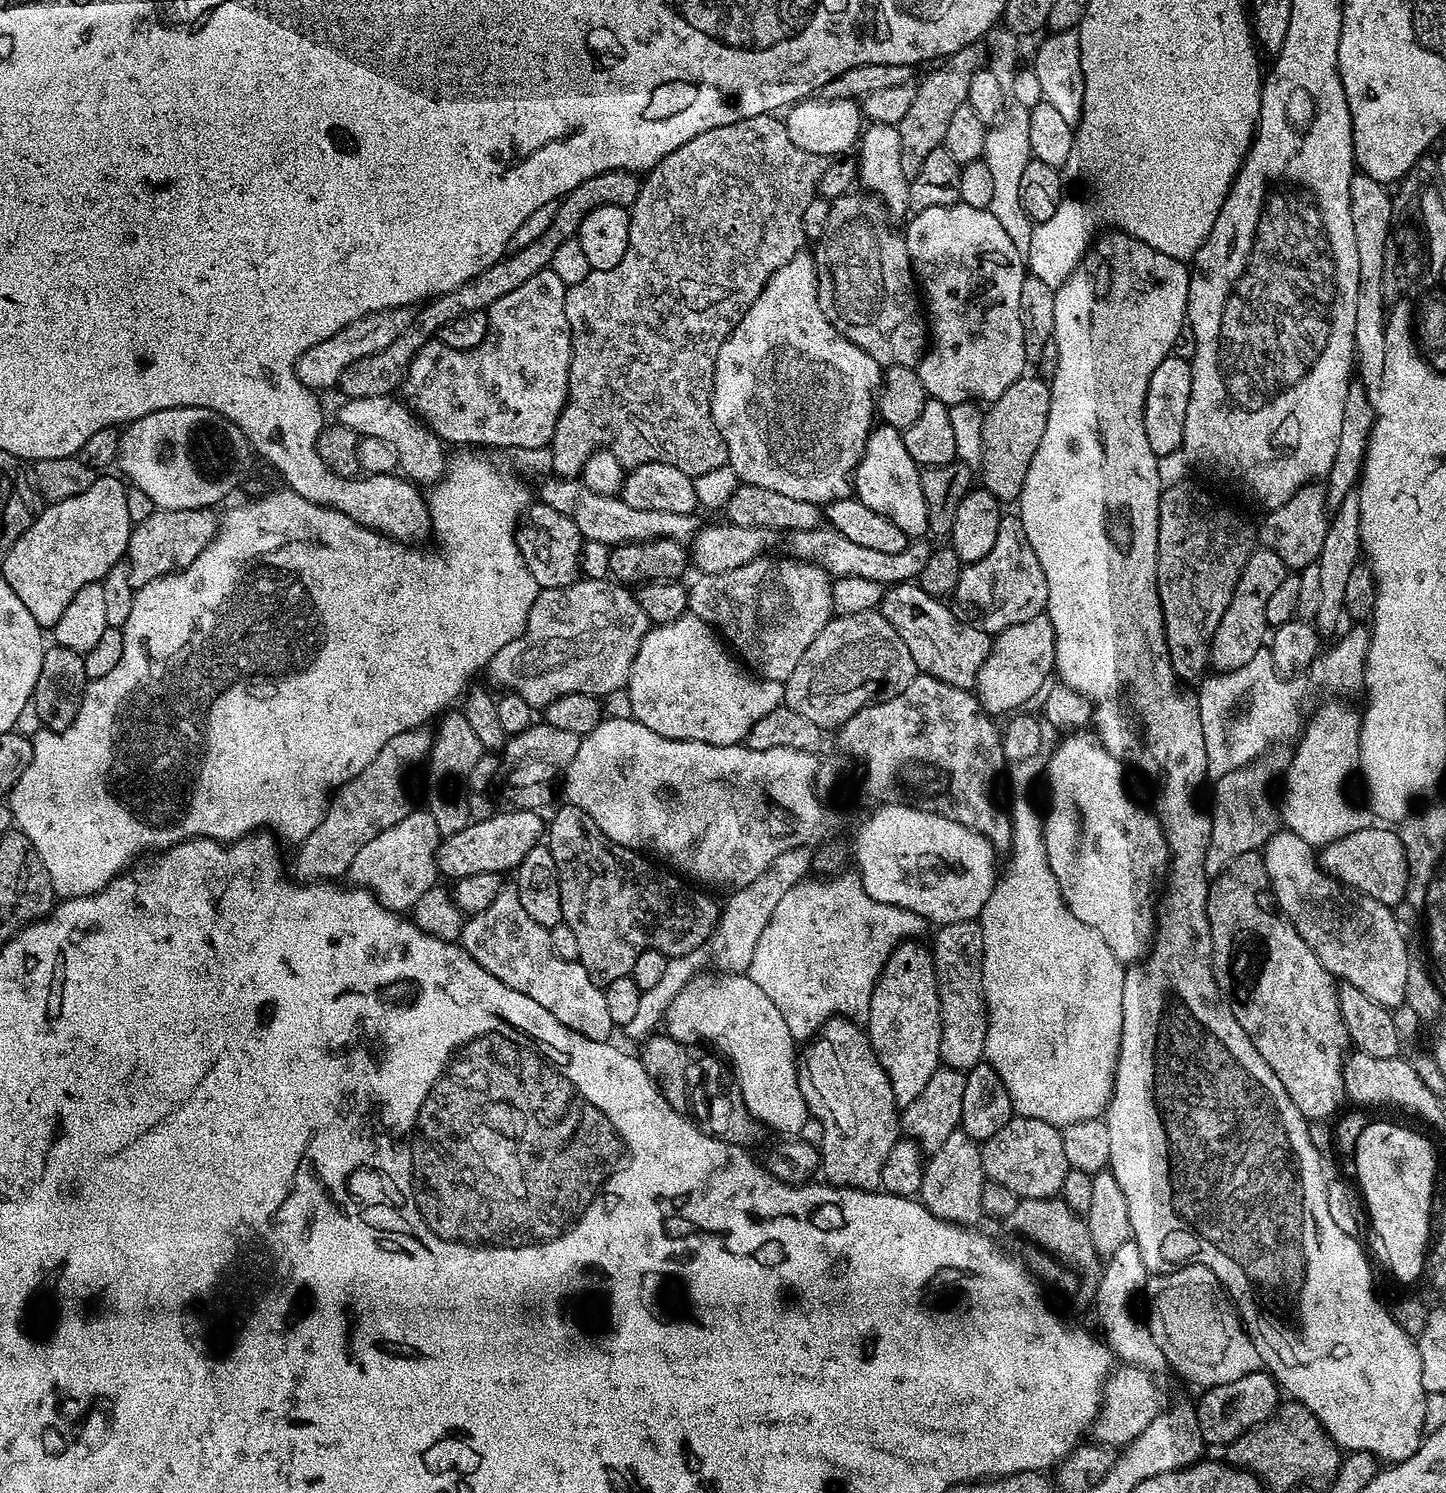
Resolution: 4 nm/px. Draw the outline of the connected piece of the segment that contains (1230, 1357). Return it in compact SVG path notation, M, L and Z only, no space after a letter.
M1186 1264L1170 1272L1149 1275L1146 1292L1152 1295L1146 1323L1171 1371L1207 1390L1261 1371L1256 1344L1240 1319L1220 1279L1206 1266Z

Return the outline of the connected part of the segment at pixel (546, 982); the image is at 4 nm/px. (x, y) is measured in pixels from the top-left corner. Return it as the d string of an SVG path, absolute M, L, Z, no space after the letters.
M515 886L501 887L498 898L494 898L486 910L463 921L459 943L482 970L494 974L498 982L506 982L510 990L534 998L534 1002L550 1010L562 1026L570 1026L570 1030L591 1040L613 1039L614 1025L610 1022L603 987L592 981L579 960L563 960L554 954L549 929L538 926L538 922L526 914Z

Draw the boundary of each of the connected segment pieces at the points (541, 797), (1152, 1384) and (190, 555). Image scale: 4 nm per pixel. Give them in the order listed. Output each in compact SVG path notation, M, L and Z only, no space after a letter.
M543 722L533 723L532 727L517 736L505 739L500 756L500 784L504 787L504 796L513 809L531 808L544 810L552 800L552 792L548 787L552 779L559 777L564 769L574 762L574 754L578 754L581 737L570 734L570 730L558 730L558 726L550 726Z
M1121 1363L1113 1367L1112 1373L1104 1379L1100 1409L1090 1429L1091 1439L1097 1444L1119 1449L1129 1444L1142 1430L1146 1430L1146 1426L1150 1426L1150 1422L1154 1422L1154 1418L1158 1418L1158 1414L1166 1407L1156 1380L1157 1377L1153 1373L1133 1364Z
M207 508L194 510L166 510L159 509L146 522L135 525L130 534L126 563L132 573L133 589L146 586L168 573L190 566L202 550L216 536L218 516L215 511Z

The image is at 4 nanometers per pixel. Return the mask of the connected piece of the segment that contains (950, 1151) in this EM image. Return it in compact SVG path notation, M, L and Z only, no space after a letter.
M958 1130L927 1157L918 1199L928 1207L930 1214L948 1220L951 1224L979 1225L979 1220L984 1216L982 1192L986 1183L980 1150L981 1145L977 1141Z

